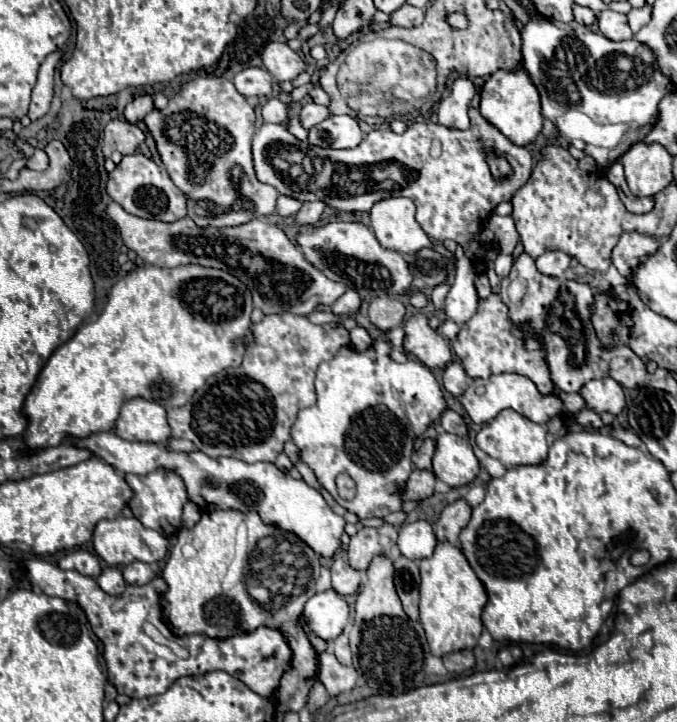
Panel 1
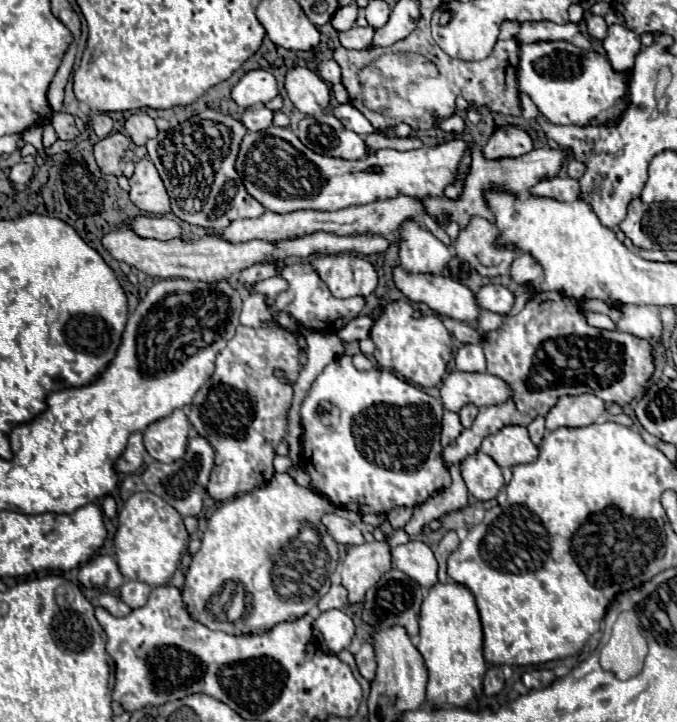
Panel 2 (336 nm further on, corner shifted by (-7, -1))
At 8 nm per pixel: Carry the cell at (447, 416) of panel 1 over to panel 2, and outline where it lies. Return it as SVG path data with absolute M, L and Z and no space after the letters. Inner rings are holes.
M466 404L466 406L458 412L462 426L464 426L464 428L470 428L470 426L472 426L472 420L476 418L476 414L478 414L478 408L476 408L474 404Z

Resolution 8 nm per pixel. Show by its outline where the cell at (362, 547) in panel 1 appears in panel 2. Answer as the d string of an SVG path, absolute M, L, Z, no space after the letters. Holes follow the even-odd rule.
M386 520L380 524L380 530L386 532L384 540L350 546L344 562L338 568L342 584L348 590L348 602L364 600L366 590L372 588L372 584L376 584L376 580L380 580L380 576L390 570L390 536L394 534L394 528Z

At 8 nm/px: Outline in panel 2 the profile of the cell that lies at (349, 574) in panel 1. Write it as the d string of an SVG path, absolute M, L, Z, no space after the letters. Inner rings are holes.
M334 584L328 594L318 602L320 612L324 610L332 610L332 608L344 608L348 602L348 590L342 584Z

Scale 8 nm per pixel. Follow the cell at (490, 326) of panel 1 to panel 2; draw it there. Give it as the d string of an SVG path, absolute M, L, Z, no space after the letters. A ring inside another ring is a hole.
M538 292L518 314L508 314L498 330L482 336L488 374L500 376L510 384L514 396L506 404L480 408L474 424L444 448L444 466L460 464L480 448L482 440L510 422L520 422L522 412L530 420L546 416L560 396L596 394L606 404L630 404L646 386L654 372L652 346L632 334L600 330L588 326L578 304L560 292ZM512 412L512 420L508 414Z

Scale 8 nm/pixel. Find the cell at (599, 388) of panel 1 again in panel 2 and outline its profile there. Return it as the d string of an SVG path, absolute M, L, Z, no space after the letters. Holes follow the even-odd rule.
M592 394L562 396L558 404L546 416L546 430L558 428L582 428L594 424L606 410L604 400Z

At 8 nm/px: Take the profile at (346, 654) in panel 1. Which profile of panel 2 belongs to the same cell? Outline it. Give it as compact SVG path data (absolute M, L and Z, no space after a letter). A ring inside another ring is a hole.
M362 644L360 652L356 652L354 658L356 658L356 666L358 666L360 674L366 680L372 680L374 672L376 672L376 662L374 662L374 650L372 650L372 646L370 644Z

